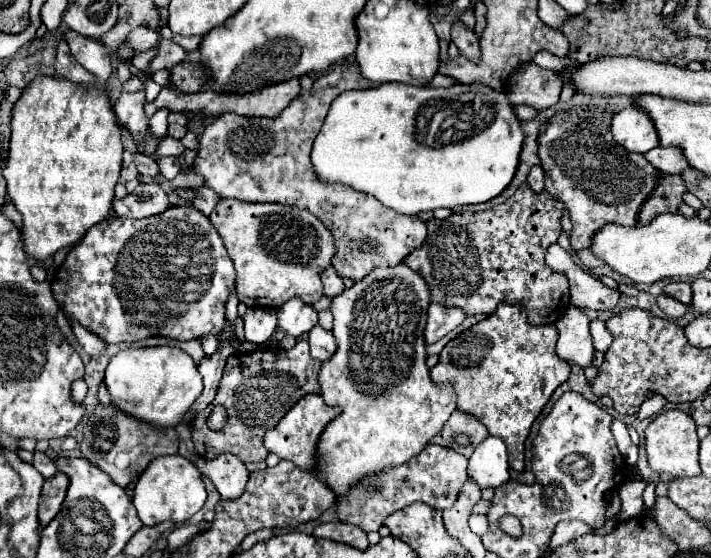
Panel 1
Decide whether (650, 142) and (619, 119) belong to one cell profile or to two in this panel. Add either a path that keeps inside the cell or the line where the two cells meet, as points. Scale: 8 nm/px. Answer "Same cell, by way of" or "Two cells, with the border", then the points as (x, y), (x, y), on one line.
Same cell, by way of (636, 136)

